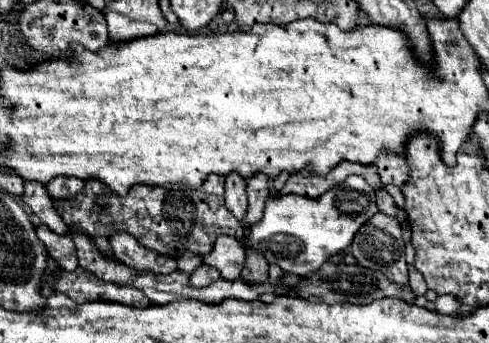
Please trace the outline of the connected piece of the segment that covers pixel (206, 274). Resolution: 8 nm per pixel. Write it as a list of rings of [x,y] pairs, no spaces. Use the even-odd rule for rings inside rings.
[[[200,265],[192,275],[190,275],[190,283],[194,285],[194,287],[206,287],[206,285],[210,285],[212,281],[216,281],[216,279],[220,279],[220,271],[216,271],[214,267],[210,267],[210,265]]]

